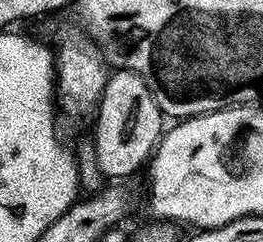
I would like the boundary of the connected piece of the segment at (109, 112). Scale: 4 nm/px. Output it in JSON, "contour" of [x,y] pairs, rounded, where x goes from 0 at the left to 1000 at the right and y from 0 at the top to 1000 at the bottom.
{"contour":[[[433,285],[399,326],[399,376],[361,459],[369,525],[354,537],[346,583],[376,694],[414,744],[475,744],[536,682],[570,665],[597,616],[620,550],[620,475],[589,430],[589,397],[544,347],[544,331],[494,289]]]}

